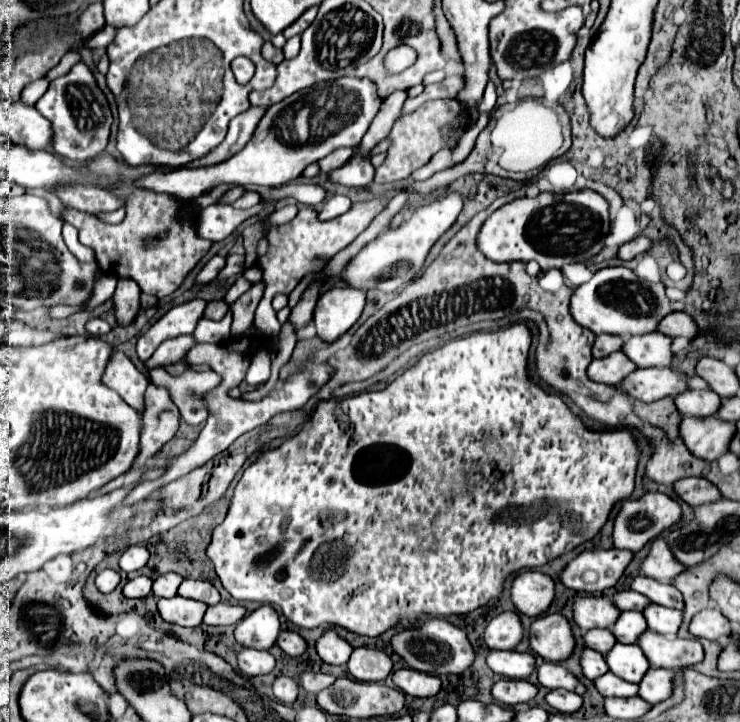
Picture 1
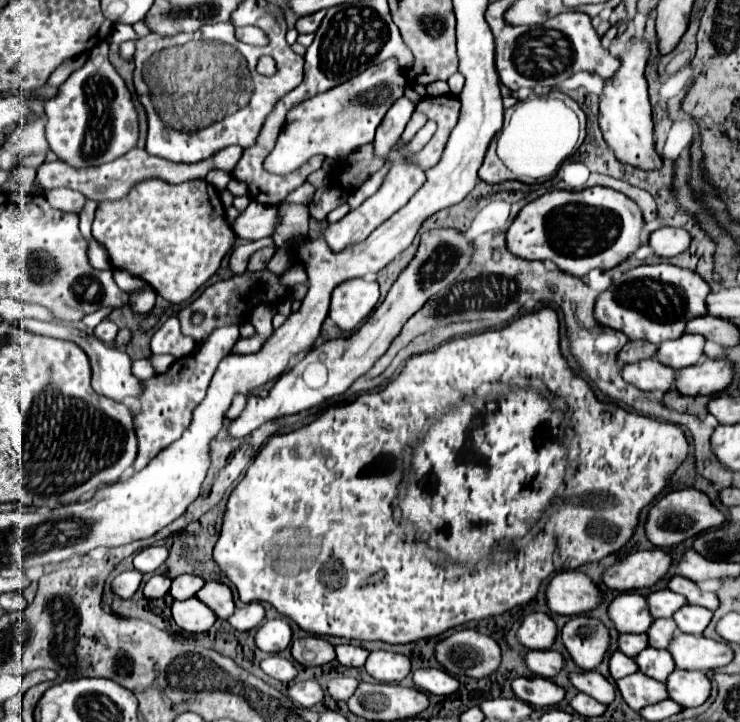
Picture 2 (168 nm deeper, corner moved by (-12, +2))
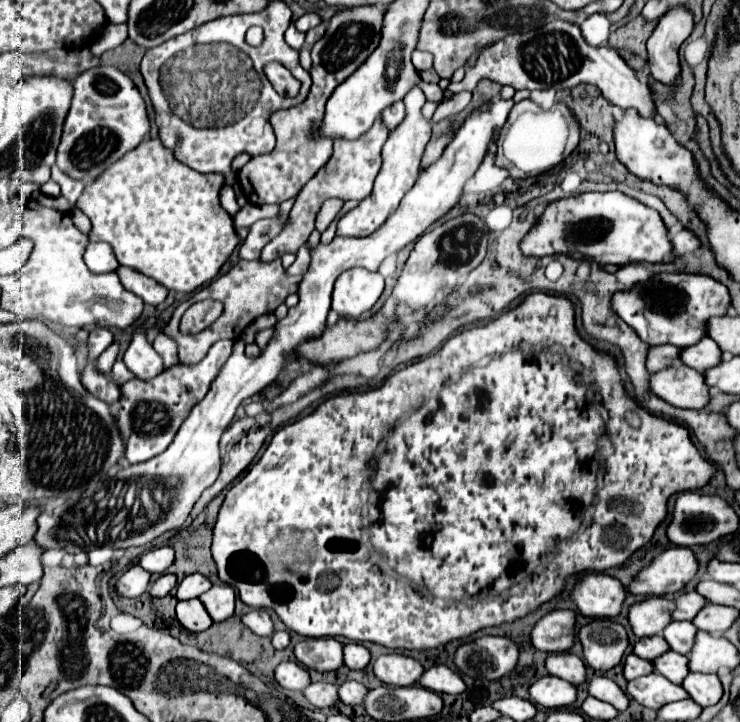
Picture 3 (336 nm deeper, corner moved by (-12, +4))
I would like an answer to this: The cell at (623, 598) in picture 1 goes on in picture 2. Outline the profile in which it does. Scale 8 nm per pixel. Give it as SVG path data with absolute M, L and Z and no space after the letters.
M656 590L646 596L648 610L652 618L670 618L686 600L680 594L674 594L670 590Z

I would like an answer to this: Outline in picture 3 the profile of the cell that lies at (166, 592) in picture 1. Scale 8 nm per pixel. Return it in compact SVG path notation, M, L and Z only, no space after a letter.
M190 574L186 576L176 590L176 598L178 600L188 600L188 598L198 598L200 594L204 594L206 590L210 590L210 580L202 574Z

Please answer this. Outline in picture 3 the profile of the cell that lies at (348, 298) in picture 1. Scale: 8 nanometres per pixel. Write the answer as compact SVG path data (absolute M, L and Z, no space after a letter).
M352 268L340 274L334 284L332 308L344 318L360 318L368 312L384 290L384 276L364 268Z

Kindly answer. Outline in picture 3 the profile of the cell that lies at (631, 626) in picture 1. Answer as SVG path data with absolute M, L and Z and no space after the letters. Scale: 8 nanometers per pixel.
M672 622L666 626L662 636L668 640L668 644L674 652L688 656L688 652L692 650L696 632L698 632L698 628L692 622Z

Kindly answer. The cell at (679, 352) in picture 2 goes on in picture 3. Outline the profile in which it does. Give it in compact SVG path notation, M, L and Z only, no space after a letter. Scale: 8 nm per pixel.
M706 336L704 340L700 340L700 344L684 348L680 360L686 366L696 368L698 372L706 372L708 368L712 368L712 366L722 362L722 350L718 348L718 344L712 338Z

